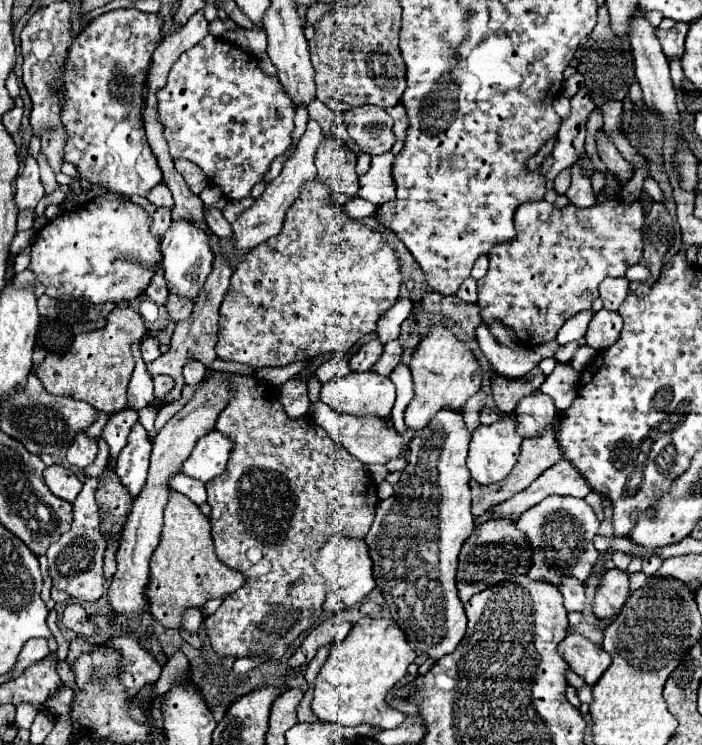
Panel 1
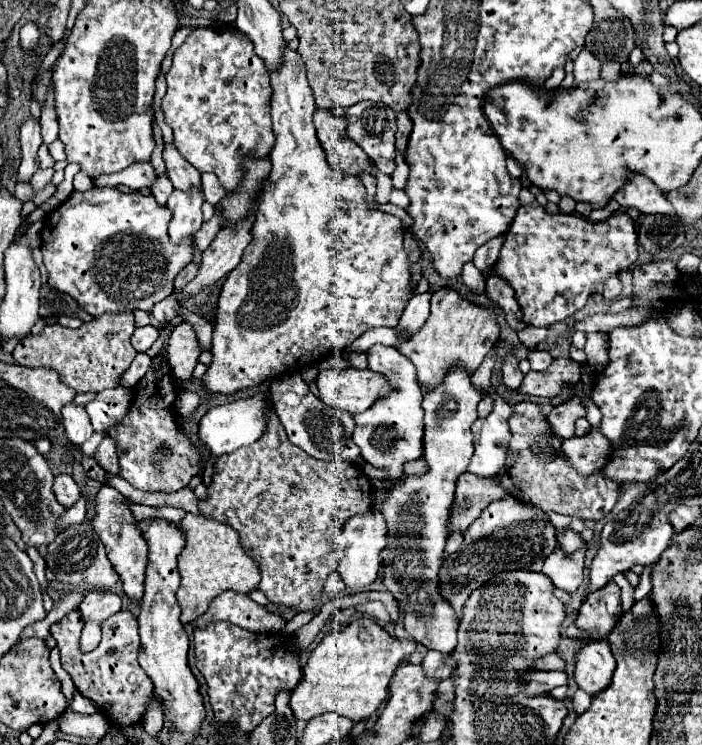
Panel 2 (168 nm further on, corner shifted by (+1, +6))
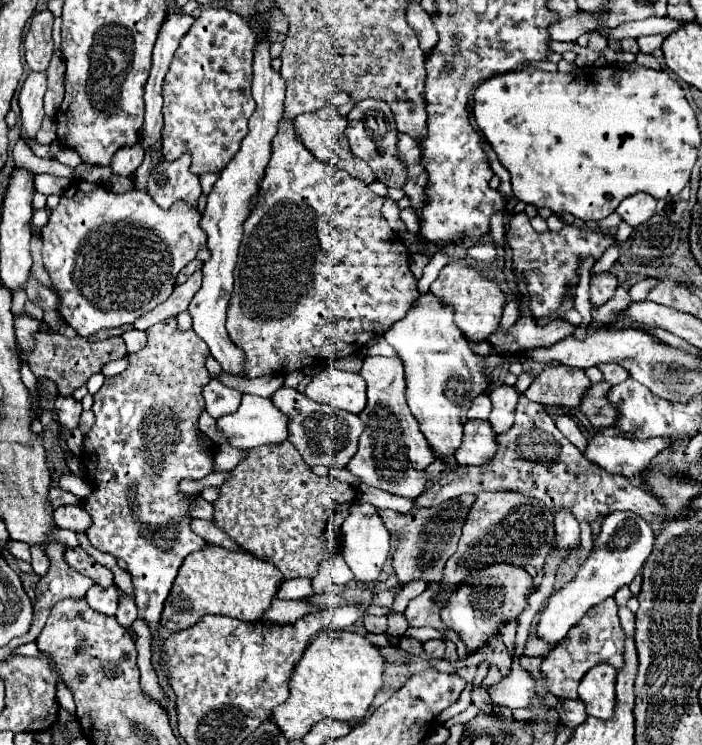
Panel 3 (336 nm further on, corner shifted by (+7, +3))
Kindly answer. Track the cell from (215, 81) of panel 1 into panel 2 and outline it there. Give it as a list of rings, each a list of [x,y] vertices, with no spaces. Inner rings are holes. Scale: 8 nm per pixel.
[[[234,25],[224,27],[206,27],[194,29],[186,41],[176,49],[172,67],[166,75],[168,91],[162,99],[162,111],[166,115],[166,123],[174,131],[174,145],[180,155],[194,165],[200,173],[210,171],[216,173],[226,191],[234,191],[238,181],[242,179],[240,161],[246,155],[266,157],[274,147],[274,133],[270,123],[270,99],[272,87],[270,77],[262,59],[254,53],[250,39]]]

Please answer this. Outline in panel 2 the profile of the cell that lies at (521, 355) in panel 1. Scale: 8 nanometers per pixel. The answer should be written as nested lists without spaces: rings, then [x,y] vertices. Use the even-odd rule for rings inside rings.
[[[508,353],[508,355],[504,357],[502,379],[504,379],[504,385],[506,385],[510,391],[518,391],[522,379],[524,379],[524,375],[522,375],[520,369],[518,369],[518,359],[516,359],[512,353]]]

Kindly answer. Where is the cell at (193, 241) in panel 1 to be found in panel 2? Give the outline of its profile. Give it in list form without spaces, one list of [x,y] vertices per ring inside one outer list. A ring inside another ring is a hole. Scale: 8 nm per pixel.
[[[192,187],[188,193],[178,191],[178,189],[172,191],[166,207],[174,213],[170,227],[168,227],[168,235],[174,243],[180,243],[186,235],[194,235],[200,229],[202,203],[204,203],[204,199],[202,199],[202,193],[198,191],[198,187]]]

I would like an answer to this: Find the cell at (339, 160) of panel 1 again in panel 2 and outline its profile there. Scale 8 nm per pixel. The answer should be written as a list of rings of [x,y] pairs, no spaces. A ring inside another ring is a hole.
[[[328,109],[314,111],[314,125],[318,133],[318,141],[326,151],[330,165],[346,175],[362,175],[372,173],[368,155],[360,151],[360,147],[346,135],[346,119],[334,115]]]

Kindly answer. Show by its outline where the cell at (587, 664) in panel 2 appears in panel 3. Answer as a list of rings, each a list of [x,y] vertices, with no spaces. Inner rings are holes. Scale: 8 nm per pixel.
[[[604,662],[596,664],[584,674],[578,686],[578,694],[584,700],[586,712],[590,716],[610,718],[614,714],[616,704],[614,682],[616,682],[616,668]]]

